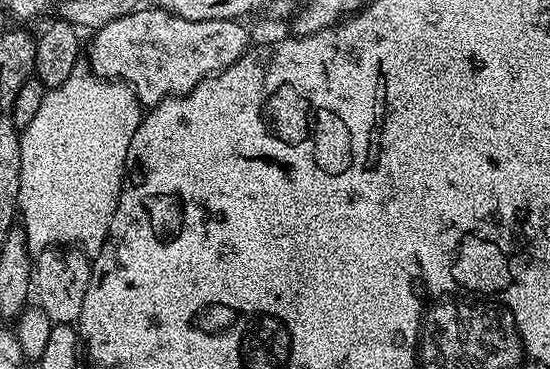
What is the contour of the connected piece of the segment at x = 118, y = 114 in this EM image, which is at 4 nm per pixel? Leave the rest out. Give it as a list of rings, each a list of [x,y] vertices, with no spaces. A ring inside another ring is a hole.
[[[74,73],[65,84],[46,90],[39,113],[35,113],[31,125],[21,131],[19,219],[25,228],[25,239],[34,252],[56,243],[73,243],[69,245],[76,245],[85,253],[104,248],[121,196],[127,149],[131,149],[131,137],[135,137],[142,118],[142,105],[128,83],[98,78],[92,73]]]

